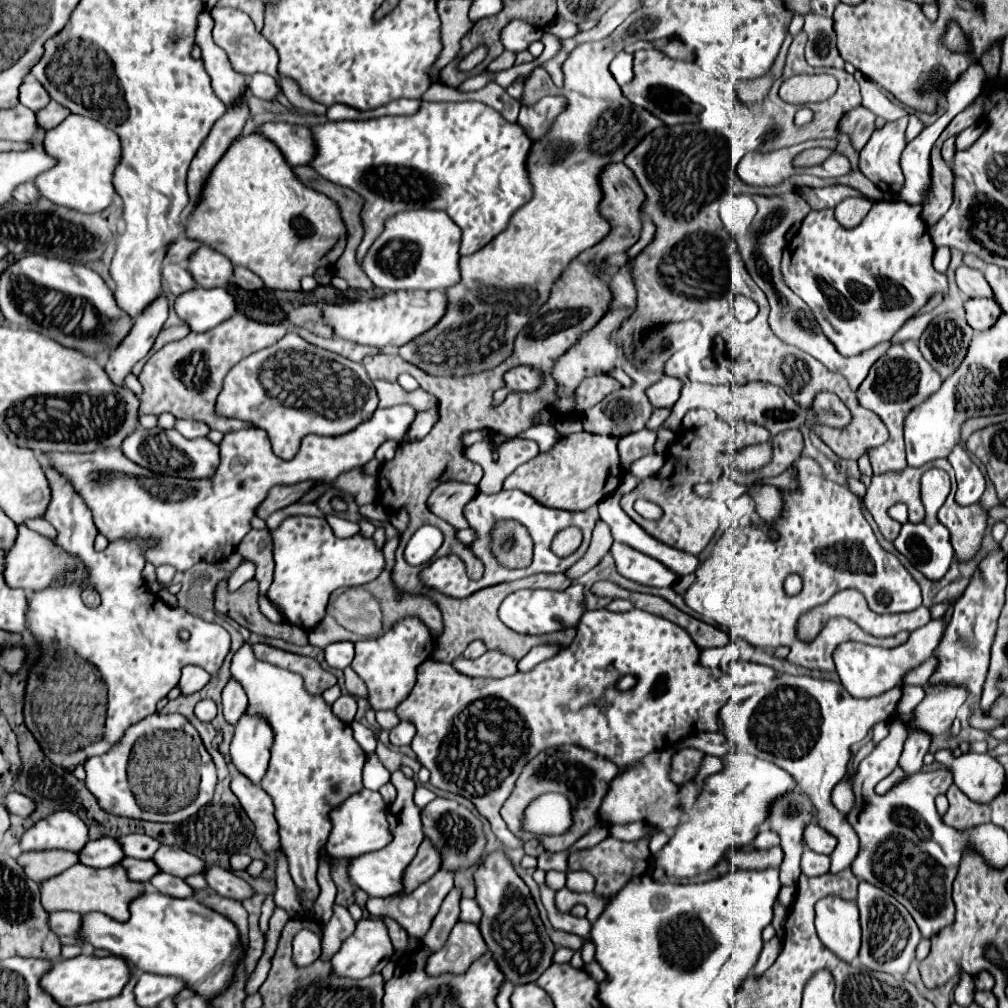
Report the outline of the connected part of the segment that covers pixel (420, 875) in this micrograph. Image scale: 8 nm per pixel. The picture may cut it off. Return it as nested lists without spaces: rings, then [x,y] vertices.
[[[424,839],[424,843],[420,845],[416,857],[412,859],[412,863],[404,871],[402,891],[398,895],[406,895],[406,893],[414,891],[418,885],[422,885],[424,881],[428,881],[438,869],[440,869],[440,855],[428,843],[428,839]]]

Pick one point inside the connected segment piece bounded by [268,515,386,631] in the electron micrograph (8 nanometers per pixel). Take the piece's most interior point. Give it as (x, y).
(311, 562)

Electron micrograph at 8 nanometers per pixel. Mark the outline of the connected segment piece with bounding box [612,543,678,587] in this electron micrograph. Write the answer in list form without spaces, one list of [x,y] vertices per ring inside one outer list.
[[[614,543],[612,555],[616,561],[618,573],[624,575],[626,579],[636,581],[636,583],[650,585],[650,587],[672,587],[678,579],[660,561],[656,561],[656,559],[628,547],[628,545]]]

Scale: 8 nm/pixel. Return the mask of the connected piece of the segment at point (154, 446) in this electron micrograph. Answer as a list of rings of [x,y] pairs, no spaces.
[[[138,427],[138,431],[134,431],[132,435],[128,435],[122,443],[122,453],[154,471],[154,473],[164,473],[164,475],[172,475],[172,477],[186,477],[186,479],[206,479],[212,477],[216,473],[216,465],[220,465],[220,455],[218,455],[218,445],[214,445],[210,439],[200,437],[200,439],[186,439],[182,437],[176,429],[146,429],[146,427]]]

